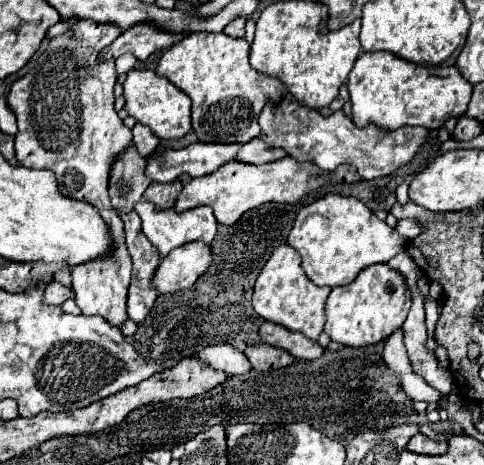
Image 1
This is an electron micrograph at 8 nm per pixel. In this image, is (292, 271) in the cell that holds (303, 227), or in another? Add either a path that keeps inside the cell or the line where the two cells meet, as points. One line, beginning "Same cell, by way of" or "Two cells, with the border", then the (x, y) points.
Two cells, with the border (287, 243), (300, 253), (302, 268), (310, 282), (316, 286), (330, 287), (331, 289)

